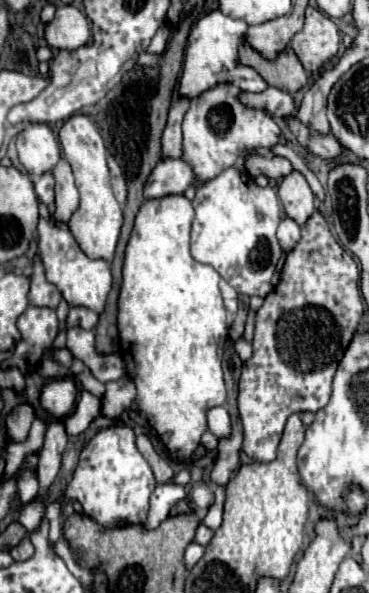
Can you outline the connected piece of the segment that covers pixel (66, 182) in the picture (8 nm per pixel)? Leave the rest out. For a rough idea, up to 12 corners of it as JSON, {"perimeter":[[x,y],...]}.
{"perimeter":[[60,160],[54,220],[68,222],[78,208],[78,190],[70,164]]}

